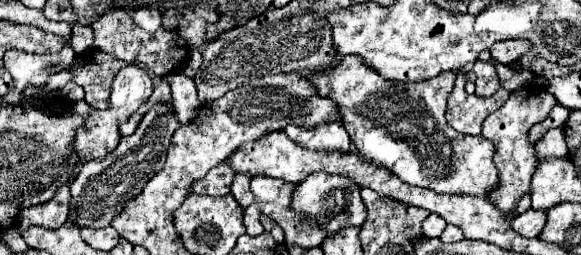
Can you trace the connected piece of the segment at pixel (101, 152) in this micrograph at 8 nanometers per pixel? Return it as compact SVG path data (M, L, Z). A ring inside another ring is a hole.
M131 64L131 66L121 68L119 76L115 76L113 86L111 86L111 96L109 96L109 108L95 110L85 100L65 102L65 108L49 108L51 112L57 112L57 114L75 114L75 116L83 118L83 124L79 126L79 130L75 132L75 138L73 138L73 152L77 154L75 166L109 156L115 150L115 144L119 144L119 140L121 140L119 124L127 122L127 116L131 112L135 112L151 96L151 92L153 92L153 82L151 82L149 74L141 66Z

